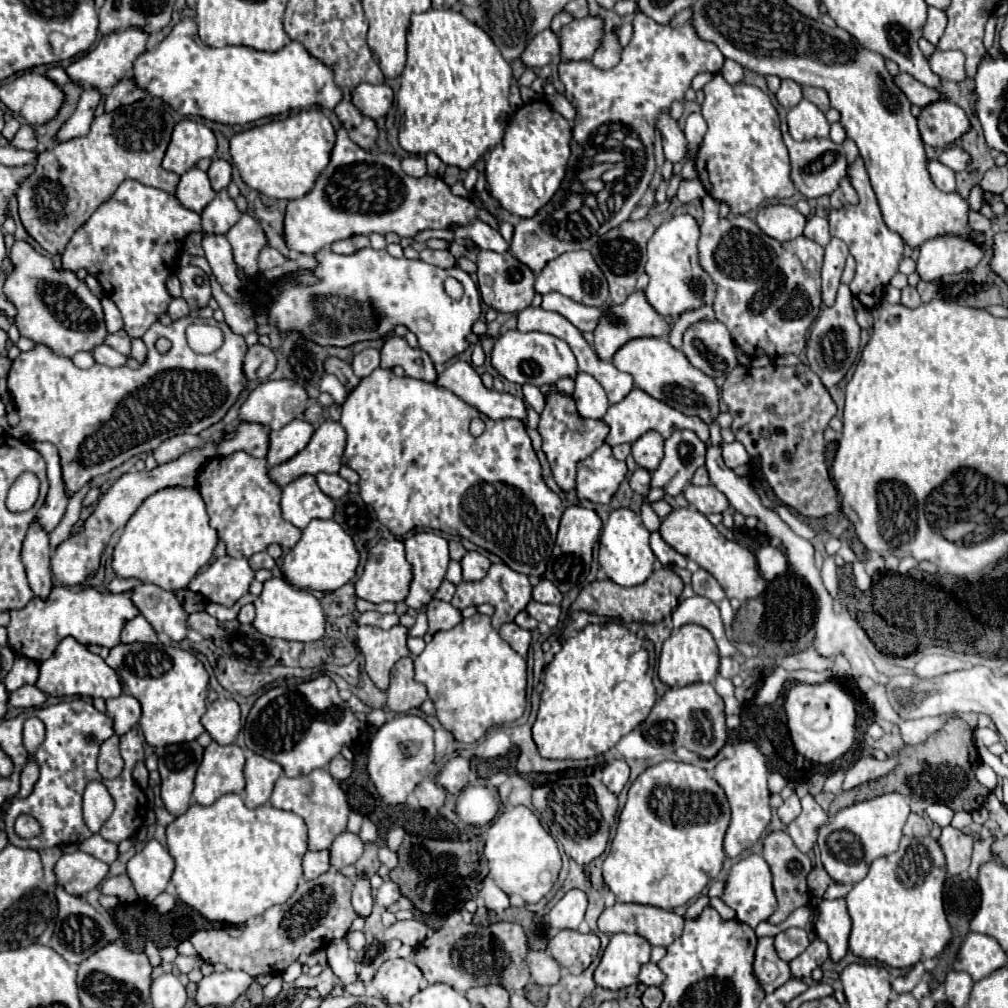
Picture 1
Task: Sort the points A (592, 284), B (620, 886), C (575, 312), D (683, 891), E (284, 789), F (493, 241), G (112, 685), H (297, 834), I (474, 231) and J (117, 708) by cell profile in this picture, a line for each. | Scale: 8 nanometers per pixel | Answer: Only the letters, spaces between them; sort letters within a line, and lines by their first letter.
A
B D
C
E
F I
G
H
J

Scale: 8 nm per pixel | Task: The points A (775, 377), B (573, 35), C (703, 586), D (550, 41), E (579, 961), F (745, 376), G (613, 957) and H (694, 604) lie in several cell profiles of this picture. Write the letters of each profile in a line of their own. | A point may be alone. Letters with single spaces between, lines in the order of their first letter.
A F
B
C
D
E
G
H

